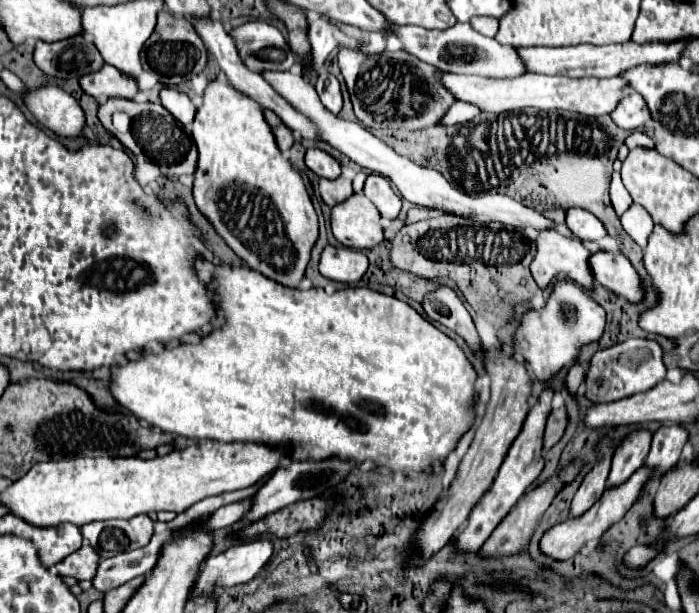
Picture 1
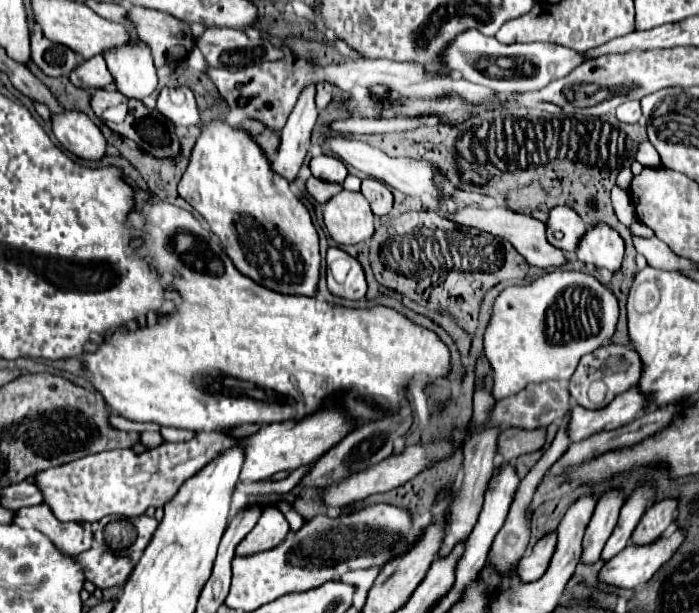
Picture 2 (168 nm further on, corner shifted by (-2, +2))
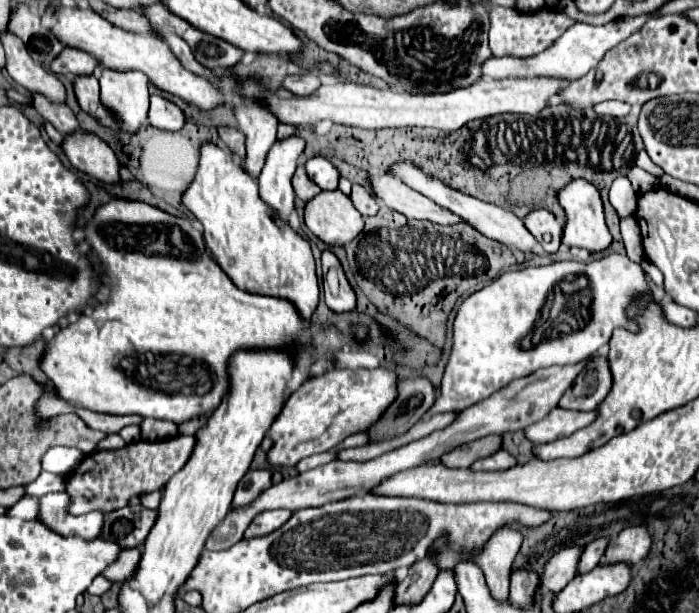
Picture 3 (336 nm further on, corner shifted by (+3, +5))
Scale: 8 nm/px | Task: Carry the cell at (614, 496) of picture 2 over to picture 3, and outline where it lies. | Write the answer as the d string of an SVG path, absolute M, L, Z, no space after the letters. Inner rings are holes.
M575 546L553 554L551 560L545 564L543 572L539 574L539 586L547 588L553 594L561 592L577 572L577 558L581 550L581 546Z

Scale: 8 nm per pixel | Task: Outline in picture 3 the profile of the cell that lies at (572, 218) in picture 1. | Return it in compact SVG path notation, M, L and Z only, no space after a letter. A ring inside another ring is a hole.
M533 210L533 212L529 212L525 216L523 224L541 242L545 252L549 252L549 254L557 252L557 248L561 244L561 230L563 230L563 226L555 220L555 216L551 212L547 212L547 210ZM545 234L551 236L549 244L543 244L543 236Z

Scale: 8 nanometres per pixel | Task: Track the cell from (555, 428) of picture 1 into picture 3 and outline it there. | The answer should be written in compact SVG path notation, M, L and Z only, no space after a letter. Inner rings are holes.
M483 436L479 440L461 444L457 448L453 448L451 452L441 456L441 464L449 466L449 468L469 468L475 460L485 458L493 452L497 452L501 448L501 438L499 436Z

